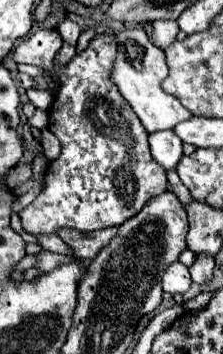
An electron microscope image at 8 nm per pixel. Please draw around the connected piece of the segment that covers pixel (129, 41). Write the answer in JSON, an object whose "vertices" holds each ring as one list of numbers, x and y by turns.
{"vertices":[[121,31,117,33,119,53,117,63,113,67,113,83,119,87,125,101,133,107,139,121,147,127,147,133,155,133,161,129,173,129,177,123,191,117,191,111,185,109,173,95,165,93,161,81,167,77,165,53,155,47,145,31]]}

